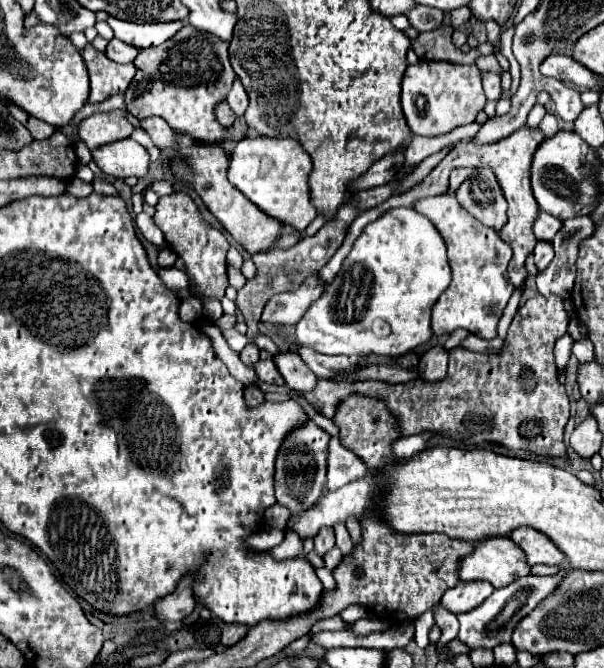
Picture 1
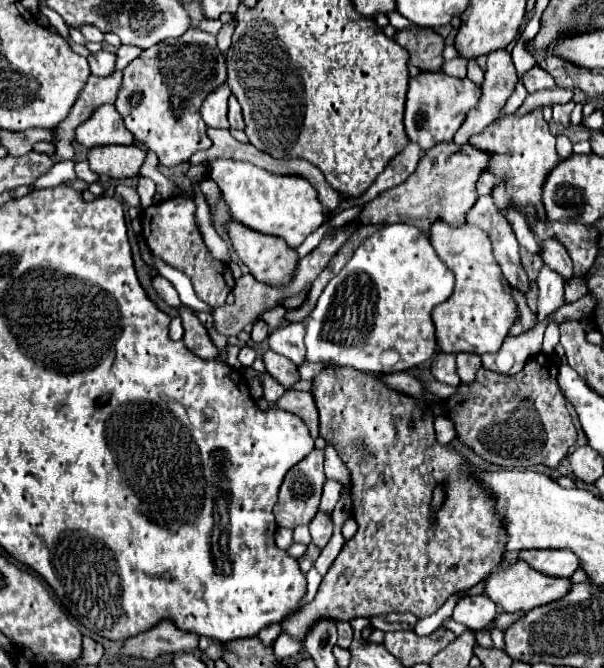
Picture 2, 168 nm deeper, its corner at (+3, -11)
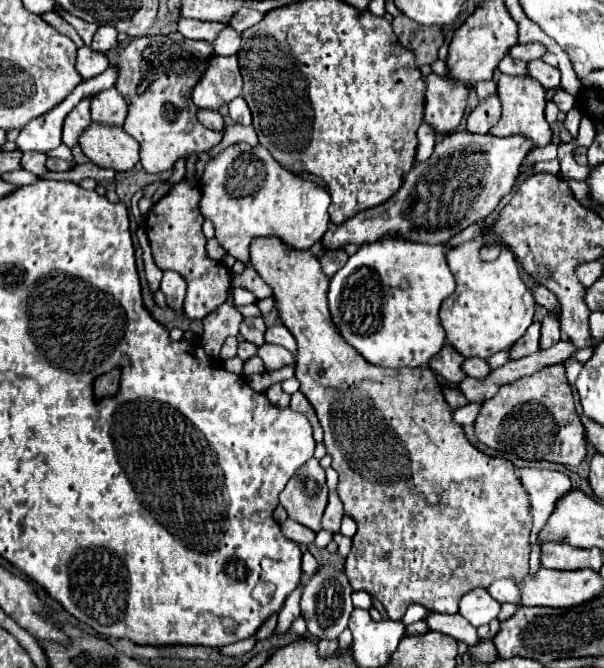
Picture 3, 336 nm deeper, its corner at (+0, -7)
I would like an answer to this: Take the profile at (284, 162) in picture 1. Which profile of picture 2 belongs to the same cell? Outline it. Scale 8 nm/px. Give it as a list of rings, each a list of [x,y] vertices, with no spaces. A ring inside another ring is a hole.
[[[216,158],[210,162],[208,178],[220,186],[230,216],[236,222],[262,234],[280,236],[292,248],[298,248],[308,234],[324,224],[324,206],[318,200],[318,192],[300,176],[276,176],[250,162]]]

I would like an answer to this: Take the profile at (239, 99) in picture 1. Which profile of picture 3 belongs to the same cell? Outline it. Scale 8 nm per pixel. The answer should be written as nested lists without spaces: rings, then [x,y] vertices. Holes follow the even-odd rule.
[[[237,96],[235,100],[229,102],[229,116],[237,124],[243,124],[243,126],[251,124],[251,112],[249,112],[249,106],[243,100],[243,96]]]

